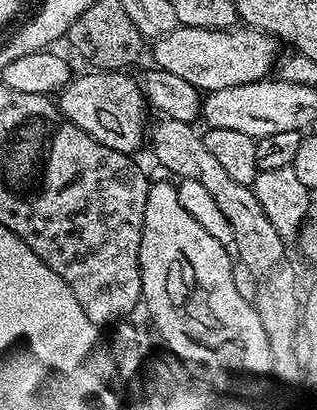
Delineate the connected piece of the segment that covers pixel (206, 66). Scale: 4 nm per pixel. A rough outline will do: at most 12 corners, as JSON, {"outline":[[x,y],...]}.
{"outline":[[179,25],[154,68],[205,93],[260,81],[278,40],[252,27]]}

